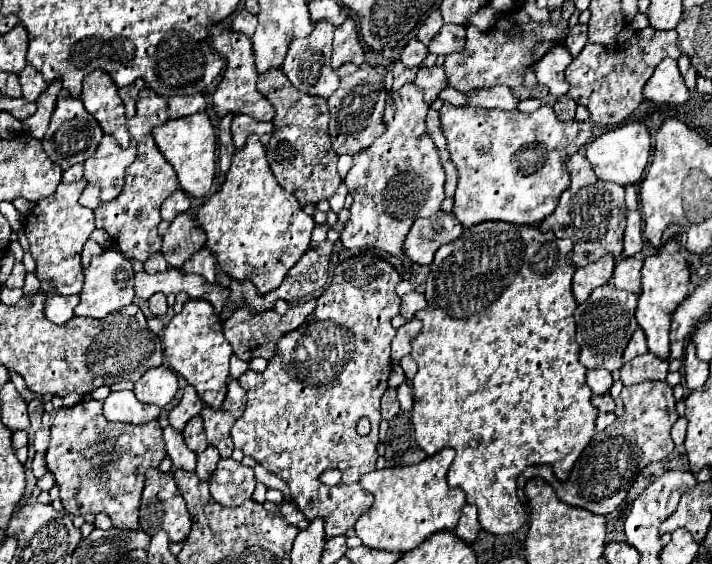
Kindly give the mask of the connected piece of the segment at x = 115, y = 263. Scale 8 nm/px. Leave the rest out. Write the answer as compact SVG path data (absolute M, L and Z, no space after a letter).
M106 250L102 256L92 258L90 266L84 270L84 288L80 292L80 302L74 308L76 316L88 316L88 318L104 318L114 310L120 310L128 306L134 298L134 270L130 260L124 258L124 254Z

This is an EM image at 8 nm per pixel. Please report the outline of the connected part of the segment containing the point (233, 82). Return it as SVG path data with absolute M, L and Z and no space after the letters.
M220 26L212 28L212 46L214 50L226 60L226 72L218 84L218 90L214 92L212 100L214 100L214 110L216 114L222 118L226 114L248 114L254 120L260 122L270 122L274 120L274 108L272 104L266 100L266 96L262 96L256 90L256 80L258 80L258 72L254 66L254 54L252 54L252 42L234 30L222 30Z

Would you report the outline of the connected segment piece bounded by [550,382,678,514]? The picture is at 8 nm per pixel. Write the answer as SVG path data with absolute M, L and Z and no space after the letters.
M642 382L624 386L620 398L626 408L624 416L616 418L616 422L602 432L594 432L590 444L574 464L570 478L566 482L550 478L550 484L562 502L590 510L594 514L610 514L624 502L638 474L648 464L666 460L674 450L670 428L678 420L678 414L674 410L676 400L672 396L672 388L666 382Z

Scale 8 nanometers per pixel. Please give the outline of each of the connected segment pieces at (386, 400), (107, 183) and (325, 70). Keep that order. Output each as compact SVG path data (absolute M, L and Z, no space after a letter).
M388 388L382 396L382 416L386 420L390 420L398 414L398 410L400 410L400 404L398 404L398 398L396 398L396 390Z
M104 134L96 152L84 162L84 178L88 180L86 190L80 196L80 204L96 208L104 202L114 200L124 186L124 170L136 158L136 144L126 150L118 148L116 139Z
M322 20L314 26L310 36L292 40L288 56L286 56L284 66L282 66L282 72L288 76L288 80L294 84L294 88L298 88L298 92L308 94L308 96L330 98L334 94L334 90L338 88L338 74L330 66L332 34L334 34L334 28L326 20Z

